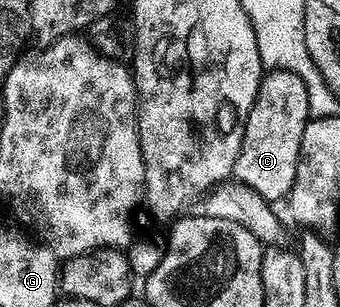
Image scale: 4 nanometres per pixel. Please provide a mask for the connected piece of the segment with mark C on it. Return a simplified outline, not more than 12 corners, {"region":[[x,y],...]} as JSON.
{"region":[[266,72],[232,176],[270,203],[295,183],[303,79]]}

